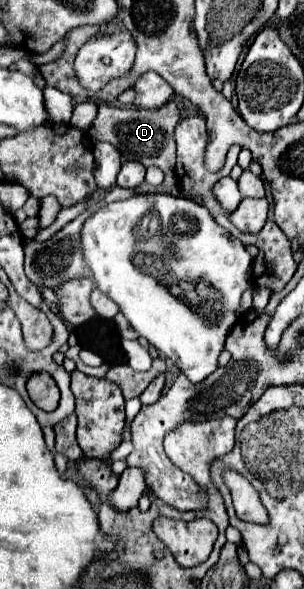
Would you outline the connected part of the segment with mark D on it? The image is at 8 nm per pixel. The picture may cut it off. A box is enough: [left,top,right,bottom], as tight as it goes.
[90,102,180,190]

